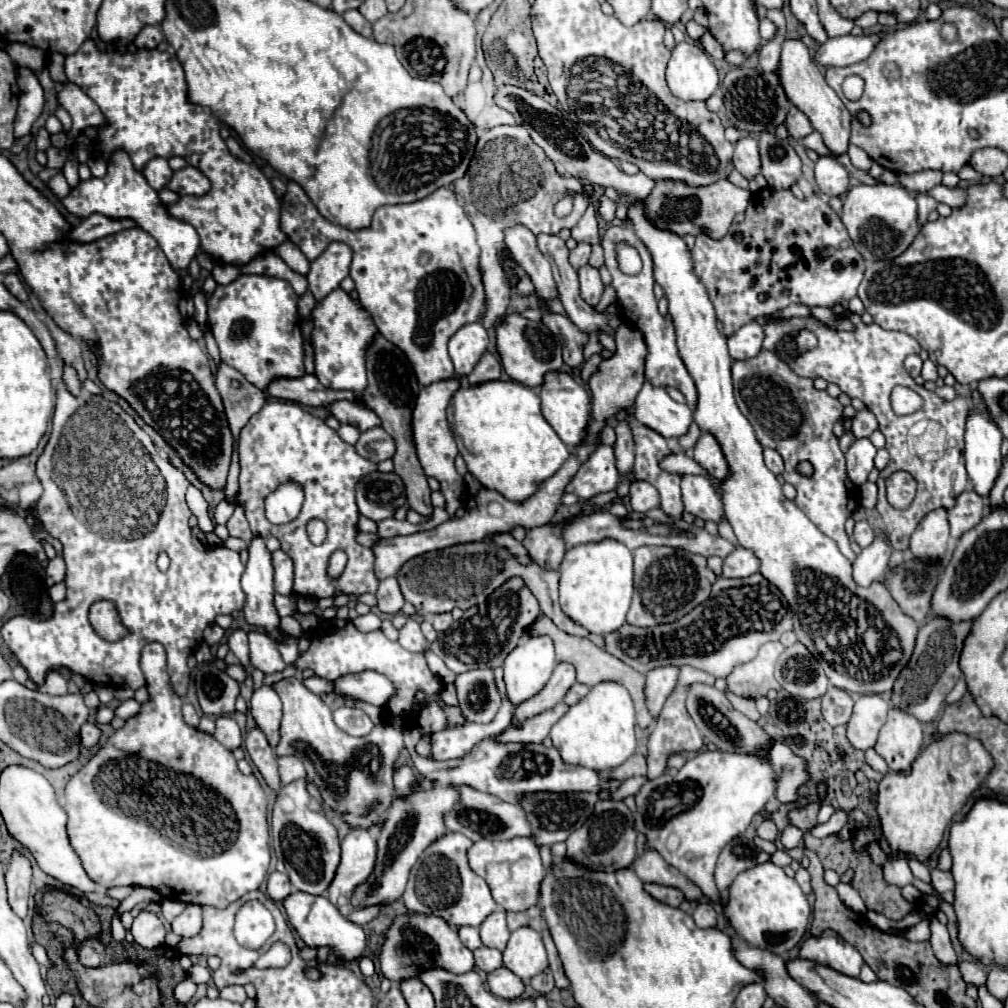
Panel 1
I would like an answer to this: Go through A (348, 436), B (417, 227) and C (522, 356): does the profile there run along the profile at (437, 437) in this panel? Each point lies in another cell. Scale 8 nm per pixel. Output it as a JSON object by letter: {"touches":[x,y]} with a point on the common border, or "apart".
{"A":"apart","B":{"touches":[437,381]},"C":"apart"}

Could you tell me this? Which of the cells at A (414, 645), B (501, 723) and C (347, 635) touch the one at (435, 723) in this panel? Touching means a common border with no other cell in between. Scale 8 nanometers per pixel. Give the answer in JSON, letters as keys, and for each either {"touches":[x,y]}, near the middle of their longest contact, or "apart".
{"A":"apart","B":{"touches":[438,731]},"C":{"touches":[438,705]}}

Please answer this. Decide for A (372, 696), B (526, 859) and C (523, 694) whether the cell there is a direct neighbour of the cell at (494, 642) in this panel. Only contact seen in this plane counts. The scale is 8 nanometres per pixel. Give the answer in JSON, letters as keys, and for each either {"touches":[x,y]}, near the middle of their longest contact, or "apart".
{"A":"apart","B":"apart","C":{"touches":[512,650]}}

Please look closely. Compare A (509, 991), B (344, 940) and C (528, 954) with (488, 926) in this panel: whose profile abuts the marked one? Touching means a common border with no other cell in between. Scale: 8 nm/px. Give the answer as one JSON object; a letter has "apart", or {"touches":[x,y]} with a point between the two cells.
{"A":"apart","B":"apart","C":{"touches":[507,941]}}

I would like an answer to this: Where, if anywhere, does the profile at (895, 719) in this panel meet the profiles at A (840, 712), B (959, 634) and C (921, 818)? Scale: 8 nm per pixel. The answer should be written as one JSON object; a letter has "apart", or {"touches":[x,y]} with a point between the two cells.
{"A":"apart","B":{"touches":[908,713]},"C":{"touches":[911,765]}}

